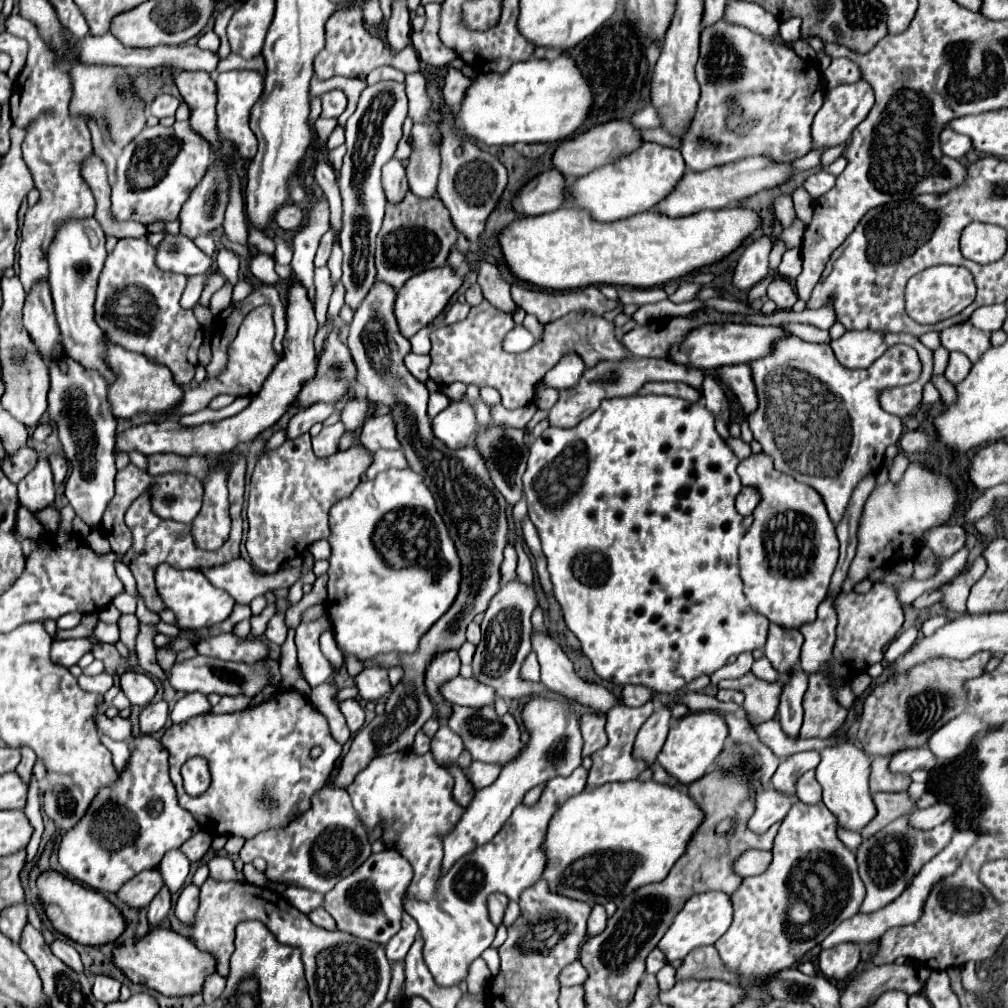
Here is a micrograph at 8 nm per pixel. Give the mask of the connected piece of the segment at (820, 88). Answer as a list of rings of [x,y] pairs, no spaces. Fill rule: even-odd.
[[[720,20],[720,24],[702,32],[696,78],[702,94],[694,122],[680,148],[690,170],[708,170],[748,156],[792,162],[810,152],[810,126],[824,104],[824,78],[816,62],[800,60],[800,56],[788,52],[780,40],[768,44],[762,36],[748,32],[748,28]],[[730,94],[738,94],[744,112],[758,118],[758,124],[744,136],[736,136],[724,128],[724,120],[730,112],[726,98]]]

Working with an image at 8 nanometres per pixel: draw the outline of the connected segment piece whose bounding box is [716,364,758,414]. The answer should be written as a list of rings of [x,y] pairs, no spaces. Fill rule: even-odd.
[[[734,364],[734,366],[720,366],[716,368],[716,378],[720,384],[726,384],[730,392],[740,400],[744,412],[752,412],[756,408],[756,390],[752,388],[752,374],[748,364]]]

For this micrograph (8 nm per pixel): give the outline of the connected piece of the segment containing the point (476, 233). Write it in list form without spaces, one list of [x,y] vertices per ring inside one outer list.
[[[444,132],[444,140],[440,144],[442,164],[440,164],[440,178],[438,178],[438,196],[450,212],[456,230],[468,236],[468,240],[478,246],[478,238],[484,232],[486,218],[494,210],[502,190],[506,188],[508,176],[506,168],[500,160],[492,154],[486,154],[470,140],[460,140],[452,132]]]

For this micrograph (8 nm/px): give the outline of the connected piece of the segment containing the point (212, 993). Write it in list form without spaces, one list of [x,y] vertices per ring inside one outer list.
[[[218,972],[210,974],[210,976],[204,980],[204,986],[202,986],[204,1002],[206,1002],[206,1004],[212,1004],[212,1000],[216,1000],[216,996],[220,996],[222,990],[224,990],[224,978],[222,978]]]

